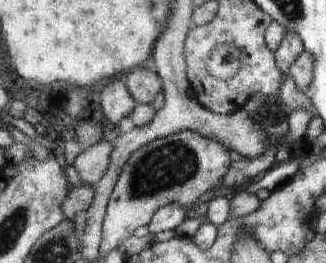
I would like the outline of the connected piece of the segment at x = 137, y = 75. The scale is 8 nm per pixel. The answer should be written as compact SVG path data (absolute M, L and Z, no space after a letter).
M139 67L128 71L124 78L124 84L131 95L135 98L136 103L152 105L155 98L163 90L162 79L156 70L147 67Z

